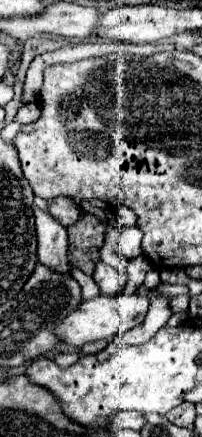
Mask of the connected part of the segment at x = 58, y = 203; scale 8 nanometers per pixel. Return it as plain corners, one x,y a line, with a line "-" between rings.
60,196
60,198
52,198
48,200
48,208
50,208
50,214
58,218
60,224
64,226
72,226
74,222
78,222
82,218
82,208
72,200
72,198
66,198
66,196

